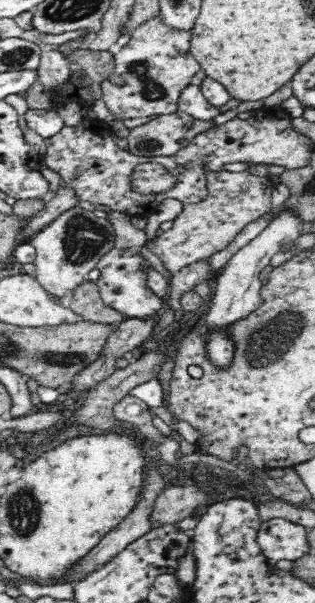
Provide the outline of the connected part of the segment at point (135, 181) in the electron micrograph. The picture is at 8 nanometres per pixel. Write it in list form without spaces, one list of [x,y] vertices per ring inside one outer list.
[[[142,163],[131,174],[130,186],[138,195],[160,195],[174,189],[177,178],[171,175],[164,165]]]

